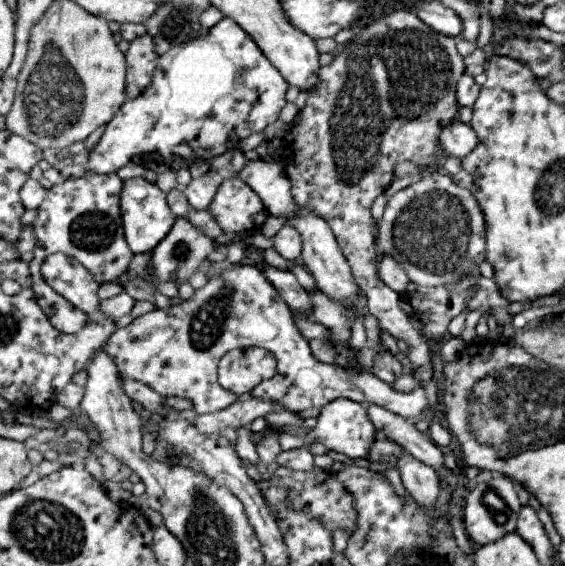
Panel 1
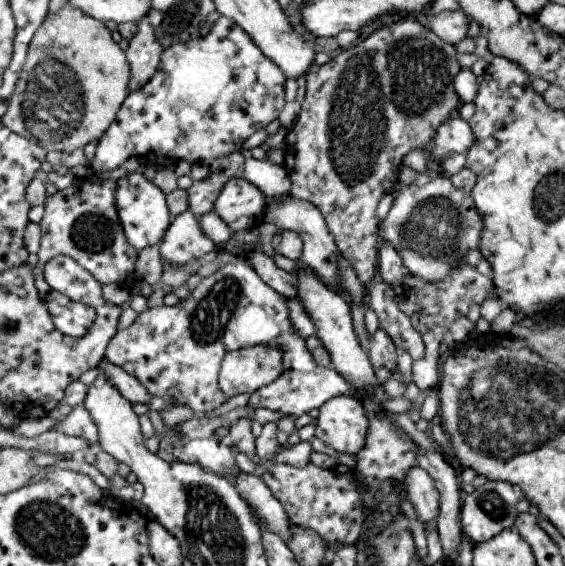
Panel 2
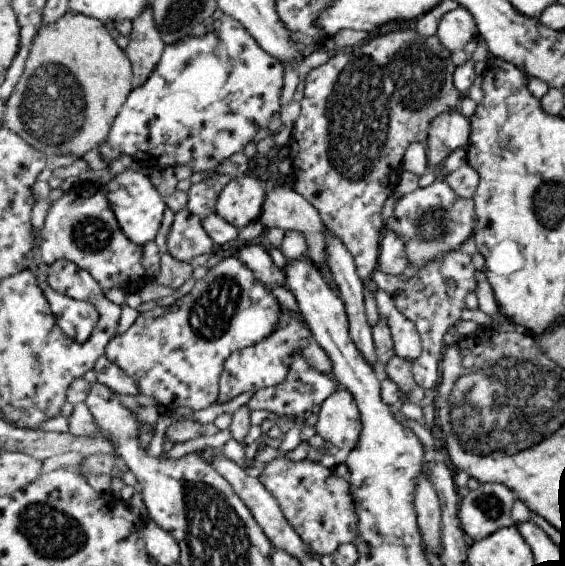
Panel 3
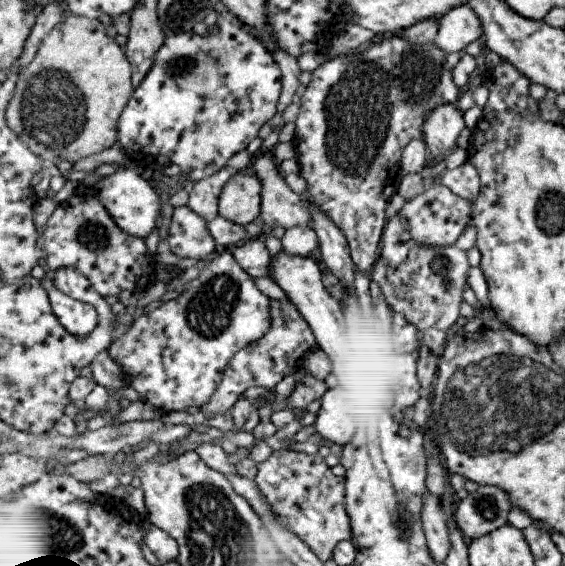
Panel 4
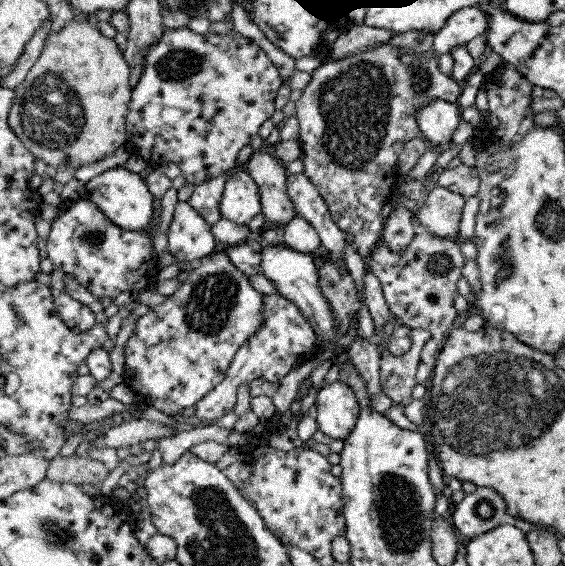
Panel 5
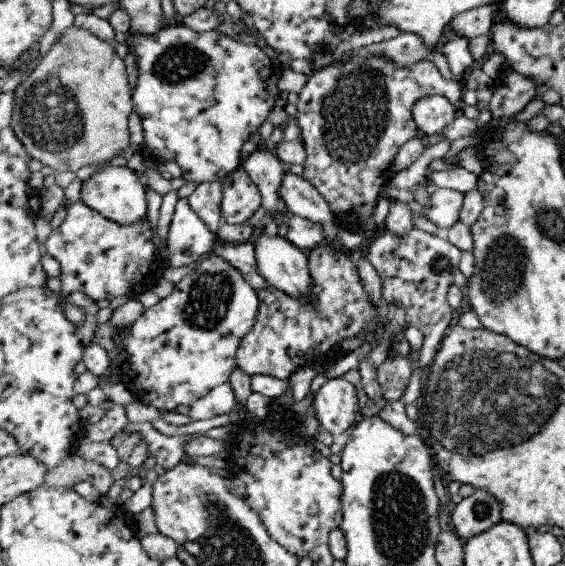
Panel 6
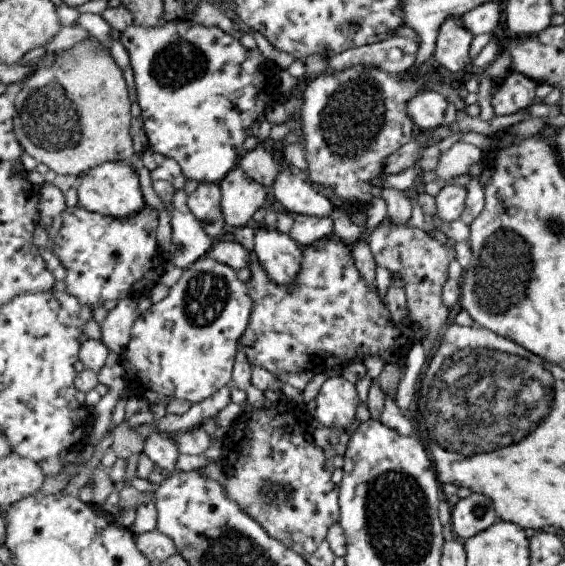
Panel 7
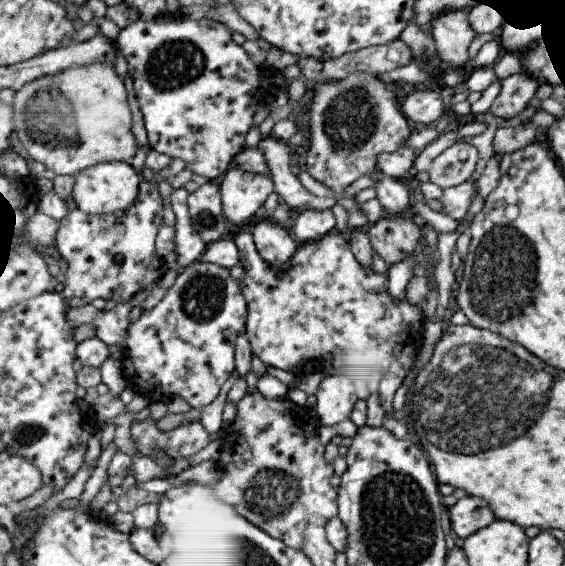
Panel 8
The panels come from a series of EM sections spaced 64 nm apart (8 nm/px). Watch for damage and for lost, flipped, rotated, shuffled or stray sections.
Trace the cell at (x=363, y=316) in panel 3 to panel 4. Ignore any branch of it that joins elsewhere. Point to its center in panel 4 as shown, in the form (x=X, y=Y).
(x=336, y=253)

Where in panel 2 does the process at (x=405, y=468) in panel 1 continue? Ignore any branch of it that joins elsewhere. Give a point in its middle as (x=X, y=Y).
(x=422, y=491)

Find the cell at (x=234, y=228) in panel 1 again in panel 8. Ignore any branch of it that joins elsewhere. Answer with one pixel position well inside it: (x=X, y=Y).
(x=243, y=192)

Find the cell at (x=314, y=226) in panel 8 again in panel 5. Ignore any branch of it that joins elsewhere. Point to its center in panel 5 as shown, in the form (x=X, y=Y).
(x=301, y=236)

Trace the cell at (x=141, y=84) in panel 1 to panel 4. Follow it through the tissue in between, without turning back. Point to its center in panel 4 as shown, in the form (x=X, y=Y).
(x=148, y=38)

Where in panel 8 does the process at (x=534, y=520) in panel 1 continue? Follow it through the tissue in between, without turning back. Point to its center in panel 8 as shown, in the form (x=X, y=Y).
(x=547, y=556)

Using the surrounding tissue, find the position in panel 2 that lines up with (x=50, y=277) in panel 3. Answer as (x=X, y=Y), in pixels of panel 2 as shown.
(x=50, y=277)

